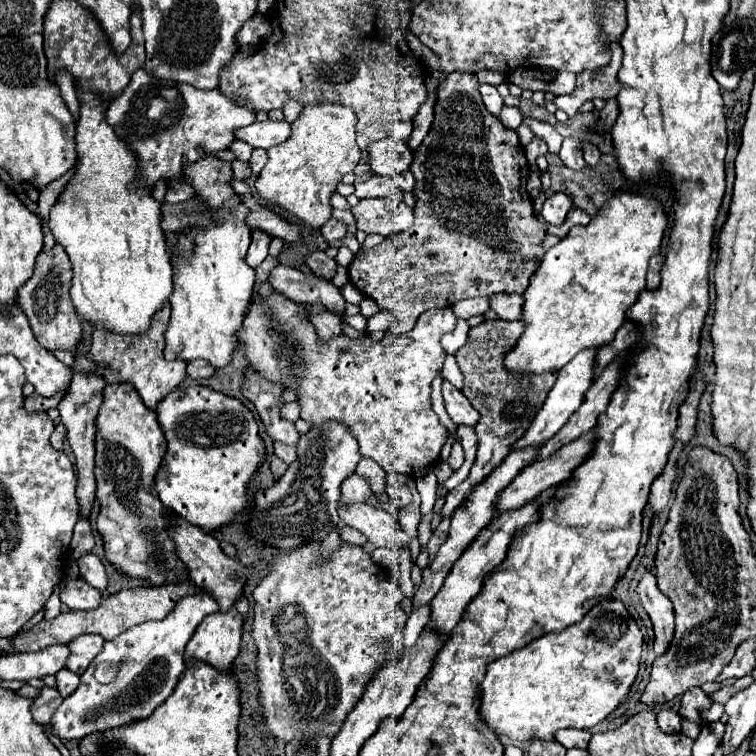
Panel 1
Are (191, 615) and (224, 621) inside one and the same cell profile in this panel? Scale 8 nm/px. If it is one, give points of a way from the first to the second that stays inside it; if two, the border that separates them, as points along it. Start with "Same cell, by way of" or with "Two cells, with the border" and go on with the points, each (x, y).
Two cells, with the border (186, 663), (184, 661), (184, 651), (187, 642), (193, 637), (197, 626), (203, 621), (205, 616), (219, 611)

